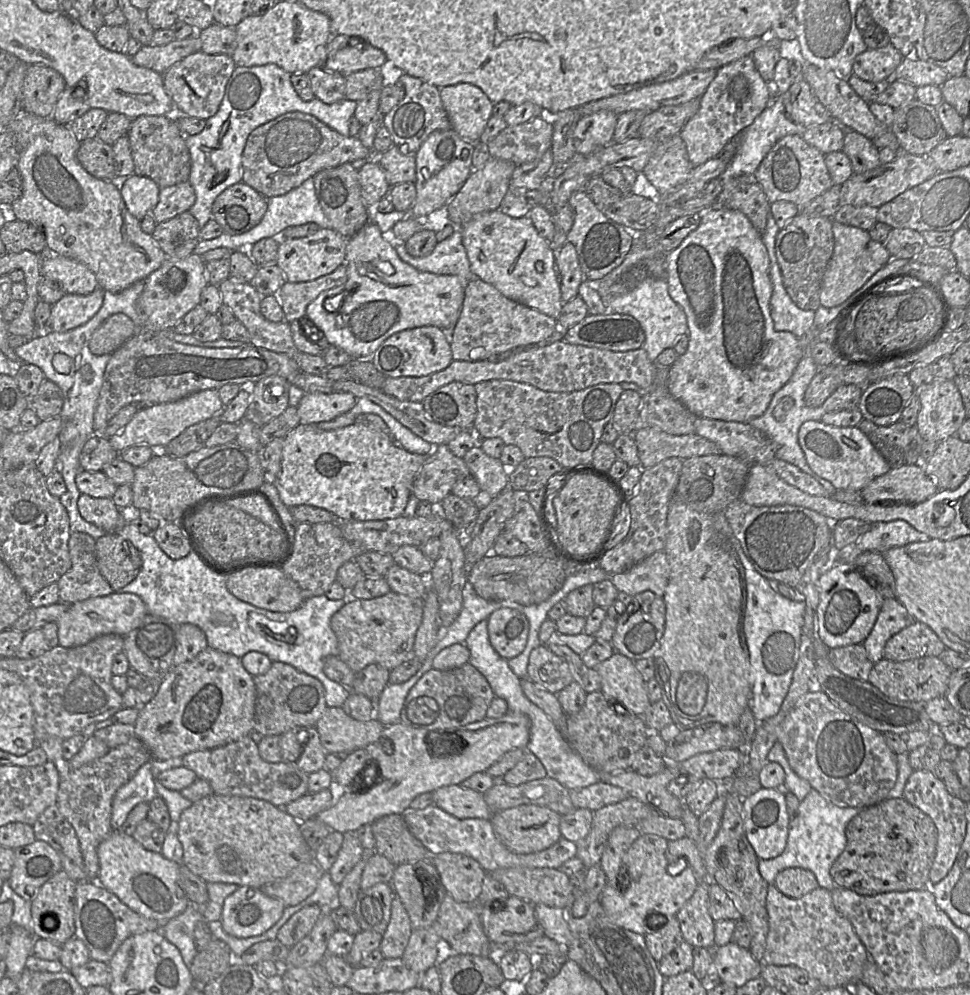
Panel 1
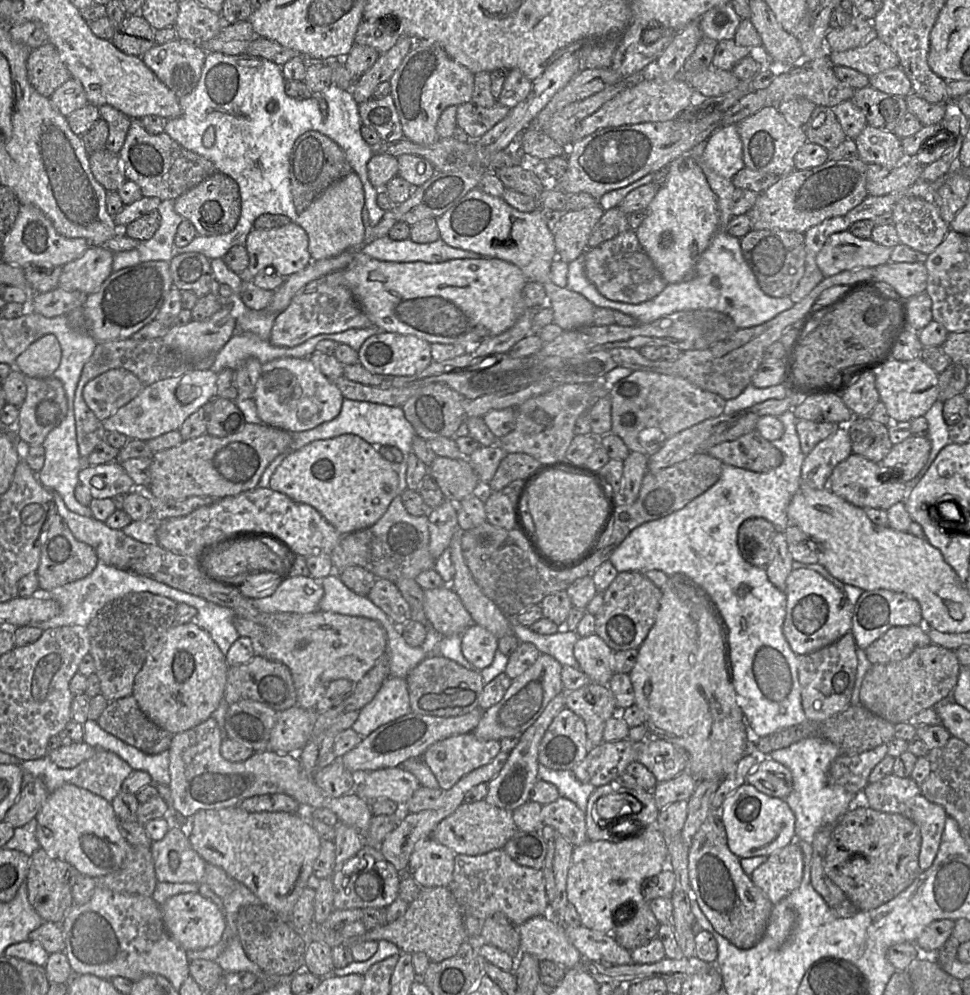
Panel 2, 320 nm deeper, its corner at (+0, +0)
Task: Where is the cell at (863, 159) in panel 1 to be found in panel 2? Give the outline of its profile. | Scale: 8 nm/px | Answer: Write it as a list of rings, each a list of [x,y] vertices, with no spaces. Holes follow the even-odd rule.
[[[815,106],[803,129],[807,141],[819,144],[826,150],[837,147],[846,139],[846,135],[832,108],[827,106]]]

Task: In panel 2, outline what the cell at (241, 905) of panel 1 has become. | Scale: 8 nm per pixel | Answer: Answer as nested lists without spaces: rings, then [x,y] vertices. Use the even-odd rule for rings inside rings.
[[[199,892],[176,894],[160,905],[160,909],[167,932],[185,951],[216,945],[226,928],[222,909]]]

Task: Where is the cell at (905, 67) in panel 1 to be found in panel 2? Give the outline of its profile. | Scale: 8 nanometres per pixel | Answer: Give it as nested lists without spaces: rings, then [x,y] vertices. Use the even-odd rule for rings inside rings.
[[[876,35],[865,44],[846,51],[830,51],[829,60],[872,76],[886,69],[899,66],[897,54]]]

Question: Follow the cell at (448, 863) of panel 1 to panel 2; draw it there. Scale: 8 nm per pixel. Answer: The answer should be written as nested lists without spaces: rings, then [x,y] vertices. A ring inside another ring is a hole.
[[[429,837],[412,853],[407,872],[422,888],[448,887],[455,857],[454,851]]]

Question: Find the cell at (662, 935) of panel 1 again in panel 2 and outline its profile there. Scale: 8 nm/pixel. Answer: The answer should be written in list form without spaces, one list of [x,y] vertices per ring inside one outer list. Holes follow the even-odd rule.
[[[646,900],[622,903],[614,911],[613,919],[615,928],[611,934],[616,942],[628,951],[646,945],[658,935],[660,923]]]

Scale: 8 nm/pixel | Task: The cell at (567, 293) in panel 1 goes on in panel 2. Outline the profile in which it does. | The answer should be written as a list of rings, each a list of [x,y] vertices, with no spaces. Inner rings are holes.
[[[599,204],[563,212],[553,230],[556,257],[569,264],[586,252],[592,230],[603,213]]]

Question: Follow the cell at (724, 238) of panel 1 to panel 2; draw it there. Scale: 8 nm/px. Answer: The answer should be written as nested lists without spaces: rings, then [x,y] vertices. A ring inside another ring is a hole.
[[[689,154],[668,165],[663,182],[645,213],[644,221],[635,230],[644,252],[667,284],[690,280],[698,258],[719,230],[719,209],[718,197],[698,163]]]

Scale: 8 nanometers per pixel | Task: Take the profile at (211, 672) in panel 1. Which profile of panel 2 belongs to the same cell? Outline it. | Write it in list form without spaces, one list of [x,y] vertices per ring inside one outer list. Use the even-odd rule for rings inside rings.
[[[195,621],[171,626],[150,650],[134,680],[132,696],[157,726],[177,734],[209,719],[224,697],[228,664],[210,634]]]

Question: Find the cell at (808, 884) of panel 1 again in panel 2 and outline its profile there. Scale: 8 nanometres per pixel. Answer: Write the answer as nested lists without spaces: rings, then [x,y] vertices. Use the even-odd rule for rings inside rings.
[[[793,841],[771,854],[765,863],[753,871],[751,879],[774,905],[800,886],[803,871],[802,850],[799,842]]]

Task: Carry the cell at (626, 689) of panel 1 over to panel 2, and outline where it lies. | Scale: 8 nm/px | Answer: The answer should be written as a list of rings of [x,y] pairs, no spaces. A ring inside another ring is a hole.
[[[597,634],[579,637],[574,656],[591,683],[607,685],[614,674],[613,651]]]

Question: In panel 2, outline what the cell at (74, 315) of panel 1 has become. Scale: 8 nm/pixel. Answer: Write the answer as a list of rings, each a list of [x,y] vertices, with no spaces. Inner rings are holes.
[[[91,245],[79,258],[65,264],[59,277],[58,286],[67,290],[78,290],[89,295],[100,288],[112,271],[114,252],[105,246]]]

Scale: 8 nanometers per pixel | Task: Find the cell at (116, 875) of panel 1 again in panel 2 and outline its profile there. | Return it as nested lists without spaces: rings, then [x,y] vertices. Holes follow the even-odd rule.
[[[63,784],[50,792],[35,819],[40,848],[71,864],[79,873],[93,878],[120,868],[131,847],[119,830],[119,818],[111,803],[73,784]]]

